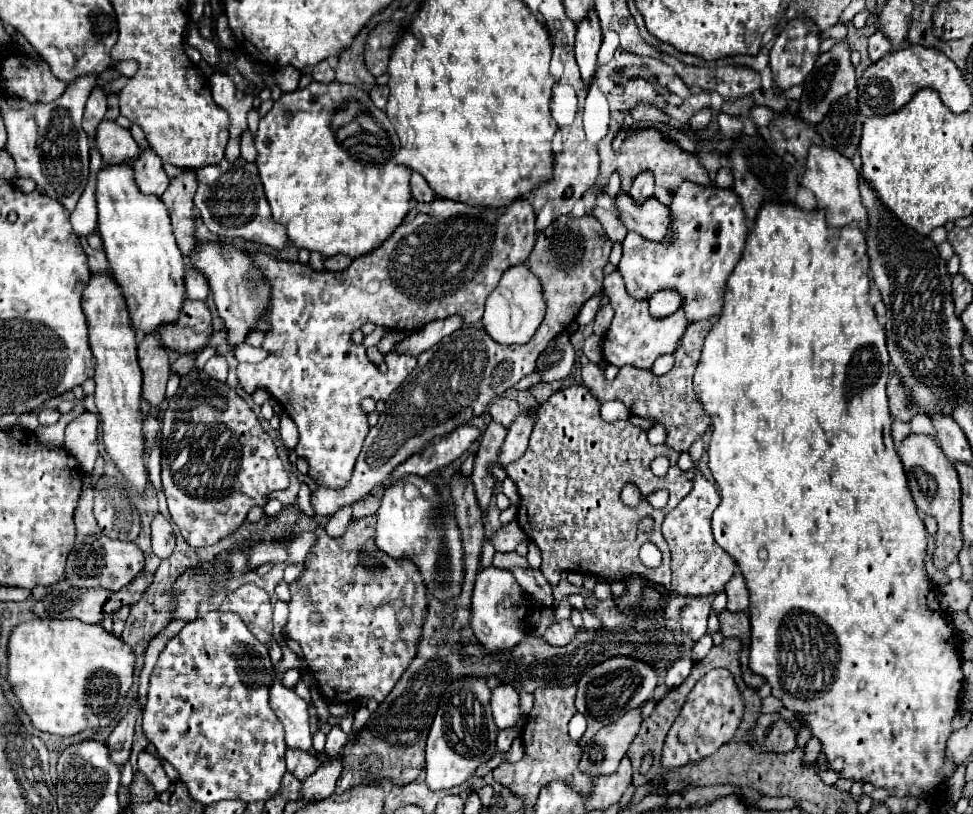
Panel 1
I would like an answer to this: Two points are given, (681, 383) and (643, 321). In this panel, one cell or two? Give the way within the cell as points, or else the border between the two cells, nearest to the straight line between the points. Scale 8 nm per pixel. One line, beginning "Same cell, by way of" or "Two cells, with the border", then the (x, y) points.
Two cells, with the border (673, 354), (674, 351), (677, 351), (678, 345), (681, 343), (683, 336), (686, 334), (689, 324)

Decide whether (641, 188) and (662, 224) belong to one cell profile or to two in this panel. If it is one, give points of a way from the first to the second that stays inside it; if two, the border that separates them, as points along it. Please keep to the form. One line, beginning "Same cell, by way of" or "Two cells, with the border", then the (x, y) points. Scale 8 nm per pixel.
Two cells, with the border (628, 194), (630, 195), (631, 200), (635, 202), (635, 204), (639, 207), (642, 203), (646, 202), (646, 199), (653, 197)

